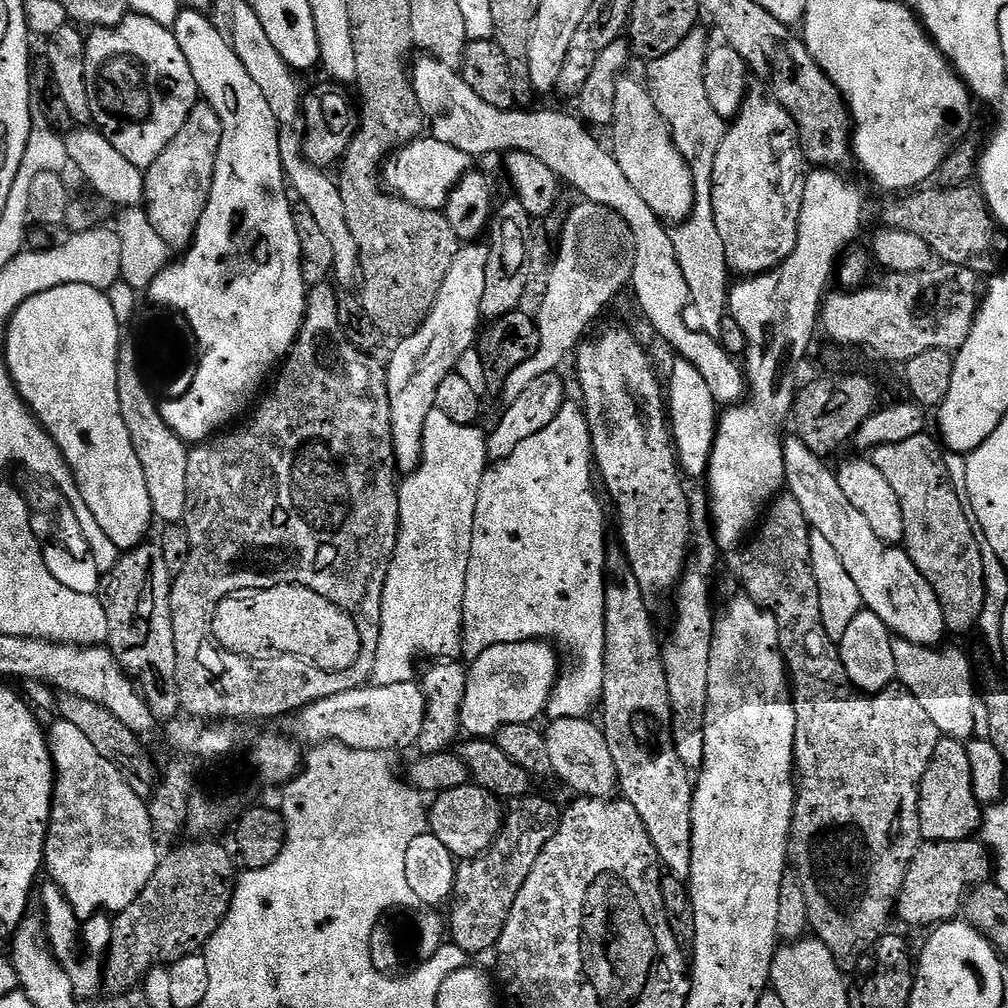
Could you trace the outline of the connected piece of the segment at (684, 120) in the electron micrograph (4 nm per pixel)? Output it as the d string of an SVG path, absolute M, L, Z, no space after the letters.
M691 32L673 52L660 60L651 61L647 65L649 81L647 80L646 87L662 118L666 118L678 150L688 161L697 201L708 202L712 198L714 158L718 154L718 146L722 146L726 122L720 117L718 110L710 106L710 98L706 98L704 59L708 56L710 41L702 32Z

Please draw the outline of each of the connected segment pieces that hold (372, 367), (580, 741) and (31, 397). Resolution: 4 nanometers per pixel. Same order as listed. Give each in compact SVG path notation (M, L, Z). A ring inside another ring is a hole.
M325 282L322 284L317 284L311 289L311 291L309 291L308 305L306 306L306 310L304 311L304 321L302 322L302 326L300 327L300 333L298 334L298 338L296 339L296 345L294 345L292 351L288 353L286 359L283 361L282 367L275 373L274 381L276 380L276 385L273 386L272 393L270 393L264 401L262 401L263 399L261 399L259 403L255 405L255 408L257 407L256 413L254 413L254 408L254 411L251 413L251 415L249 415L243 422L237 423L231 430L225 430L213 436L210 440L205 440L202 444L195 445L195 447L193 447L188 453L188 461L186 462L186 514L184 515L182 523L184 525L184 528L189 532L190 536L190 558L189 562L186 563L186 568L182 570L181 573L178 573L172 582L172 625L174 626L174 650L176 651L176 681L178 682L178 690L180 691L180 706L181 709L183 709L183 711L187 713L189 717L225 718L228 720L239 720L238 718L276 718L278 716L288 714L292 711L292 713L298 712L306 705L313 704L315 701L320 701L322 698L333 697L335 696L335 694L342 694L346 690L363 688L369 683L369 681L372 680L374 662L376 661L376 655L378 654L378 638L380 637L380 627L382 626L382 590L386 586L386 574L390 570L390 562L392 561L392 555L394 554L394 550L396 549L398 534L400 533L400 493L398 491L398 469L396 467L396 455L394 454L394 446L392 445L390 394L388 393L388 374L385 365L381 363L381 361L379 364L379 362L375 360L377 358L375 355L363 352L362 350L358 350L357 348L355 348L350 342L350 338L346 338L346 334L342 330L340 319L338 318L339 301L340 296L338 295L337 289L333 287L331 283ZM275 584L301 584L302 586L306 586L310 590L314 590L318 594L322 594L323 597L326 597L326 599L330 602L334 602L334 604L339 606L339 608L346 609L347 613L350 614L352 618L354 618L355 626L358 627L360 640L360 653L358 654L358 662L354 662L354 666L350 666L346 670L330 671L326 670L325 668L318 667L312 664L309 660L302 659L300 656L290 656L284 653L264 655L245 654L226 650L226 648L222 646L222 644L218 640L217 635L214 634L213 618L214 614L218 610L218 606L232 592L244 592L248 588L269 588L270 586L274 586Z
M562 718L553 720L544 732L546 750L550 750L550 764L554 776L569 784L580 796L608 798L617 791L614 758L610 758L610 746L599 723L591 724L588 718Z
M63 284L54 290L46 290L34 294L13 314L8 321L8 334L3 337L4 352L2 358L8 364L8 373L12 375L12 382L20 393L20 399L28 405L32 415L40 421L40 427L45 428L52 435L52 442L57 453L68 463L72 471L74 482L82 494L82 502L86 502L87 512L94 514L94 522L102 526L102 534L114 542L118 550L136 548L145 543L148 523L153 523L152 506L150 504L150 490L146 490L146 474L142 474L142 462L138 462L138 454L134 454L134 442L130 442L130 430L126 430L126 422L122 422L122 410L118 410L118 354L120 353L120 338L122 326L118 318L114 318L114 309L110 307L107 295L99 287L91 284Z

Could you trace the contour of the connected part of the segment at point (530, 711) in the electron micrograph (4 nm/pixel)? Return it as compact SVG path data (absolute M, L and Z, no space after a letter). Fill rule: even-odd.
M546 640L495 644L467 665L466 698L462 698L460 727L469 737L492 738L507 724L532 724L545 715L548 700L562 671L557 649Z

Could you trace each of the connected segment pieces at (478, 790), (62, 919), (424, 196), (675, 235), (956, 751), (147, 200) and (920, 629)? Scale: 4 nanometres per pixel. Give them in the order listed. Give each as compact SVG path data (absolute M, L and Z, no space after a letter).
M475 782L458 786L454 790L446 790L435 797L430 804L431 835L446 846L453 856L461 861L471 860L488 851L488 847L498 838L504 828L506 815L505 805L495 792L488 792Z
M53 882L46 883L44 888L44 909L42 915L46 925L46 935L48 945L52 947L60 964L70 974L70 978L76 987L77 997L84 996L95 997L96 991L101 991L102 981L104 978L104 966L106 963L106 953L110 942L112 941L112 920L107 915L97 914L87 917L83 923L84 926L84 952L72 952L72 939L79 930L81 921L78 919L76 912L70 906L70 902L64 896L64 891Z
M417 138L397 147L382 165L382 180L387 191L426 210L441 211L446 206L448 196L458 186L458 182L467 172L473 171L474 158L455 146L446 146L446 142L435 138Z
M684 226L671 229L674 252L682 266L682 274L690 290L690 303L684 311L684 321L690 330L719 337L722 318L728 312L728 290L730 269L726 262L726 246L722 246L722 234L715 230L708 232L687 232Z
M941 737L920 784L921 839L923 841L971 839L981 829L983 813L983 807L973 790L973 774L970 769L967 745L960 740Z
M198 102L190 110L186 126L174 134L174 142L144 172L143 207L150 222L154 222L154 230L162 234L173 253L180 254L192 247L196 227L210 198L218 146L222 146L222 122L214 114L214 106Z
M795 434L784 440L784 461L784 483L787 491L798 498L798 504L802 506L812 531L829 540L830 546L834 546L838 553L838 558L842 558L842 566L846 566L850 578L854 578L854 583L858 585L858 594L862 594L864 608L876 614L892 634L909 640L911 644L939 645L943 641L940 639L946 636L942 606L907 551L895 544L887 544L882 538L878 538L878 534L874 534L872 527L866 523L866 518L862 518L862 514L858 514L858 510L854 510L852 503L846 499L846 494L842 494L839 475L833 469L832 472L828 469L829 461L814 454L814 450L810 450L810 446L806 446Z

